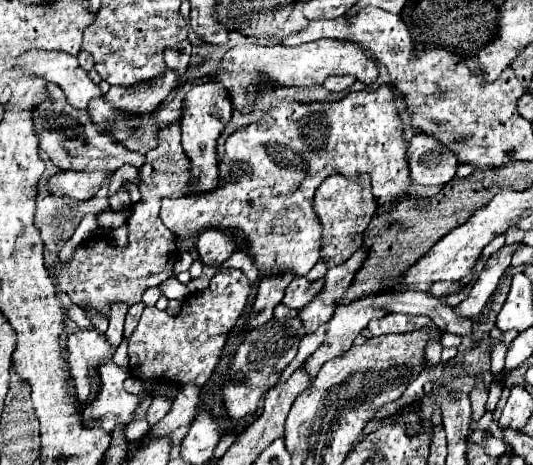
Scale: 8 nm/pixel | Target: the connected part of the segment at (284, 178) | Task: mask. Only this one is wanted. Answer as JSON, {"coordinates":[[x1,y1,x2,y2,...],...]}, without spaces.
{"coordinates":[[388,83,376,91,350,91,344,99,330,103,276,101,258,125,240,127,226,137,218,173,222,179,220,185,200,195,164,199,160,219,182,239,190,239,210,227,238,233,242,237,242,251,252,257,262,277,294,275,294,281,286,287,282,305,300,309,324,287,322,279,308,281,304,277,318,261,320,251,320,221,312,209,316,187,332,173,344,173,348,177,368,173,378,205,398,197,412,197,406,191,412,183,408,177,402,127]]}

